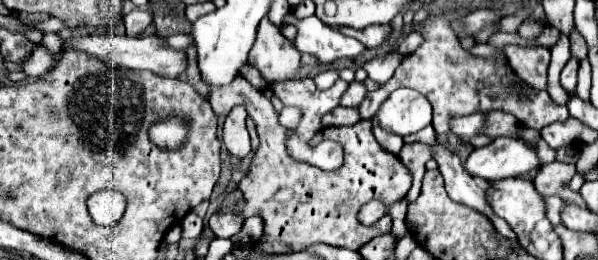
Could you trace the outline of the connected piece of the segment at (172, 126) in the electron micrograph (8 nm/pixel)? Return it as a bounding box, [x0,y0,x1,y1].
[150,117,188,149]

